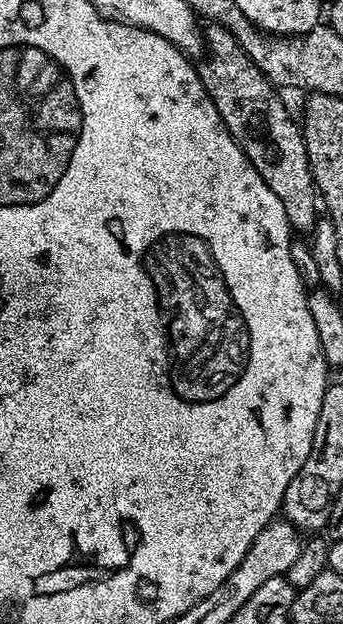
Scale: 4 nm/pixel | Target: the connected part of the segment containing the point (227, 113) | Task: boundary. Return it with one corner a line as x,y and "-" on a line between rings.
209,25
206,31
204,28
203,35
213,59
200,64
199,74
211,101
215,101
215,109
219,109
219,117
223,117
223,125
227,125
231,137
255,166
259,177
281,200
290,228
301,235
312,232
319,218
319,196
300,124
295,123
279,99
278,90
247,57
239,41
235,41
226,27

